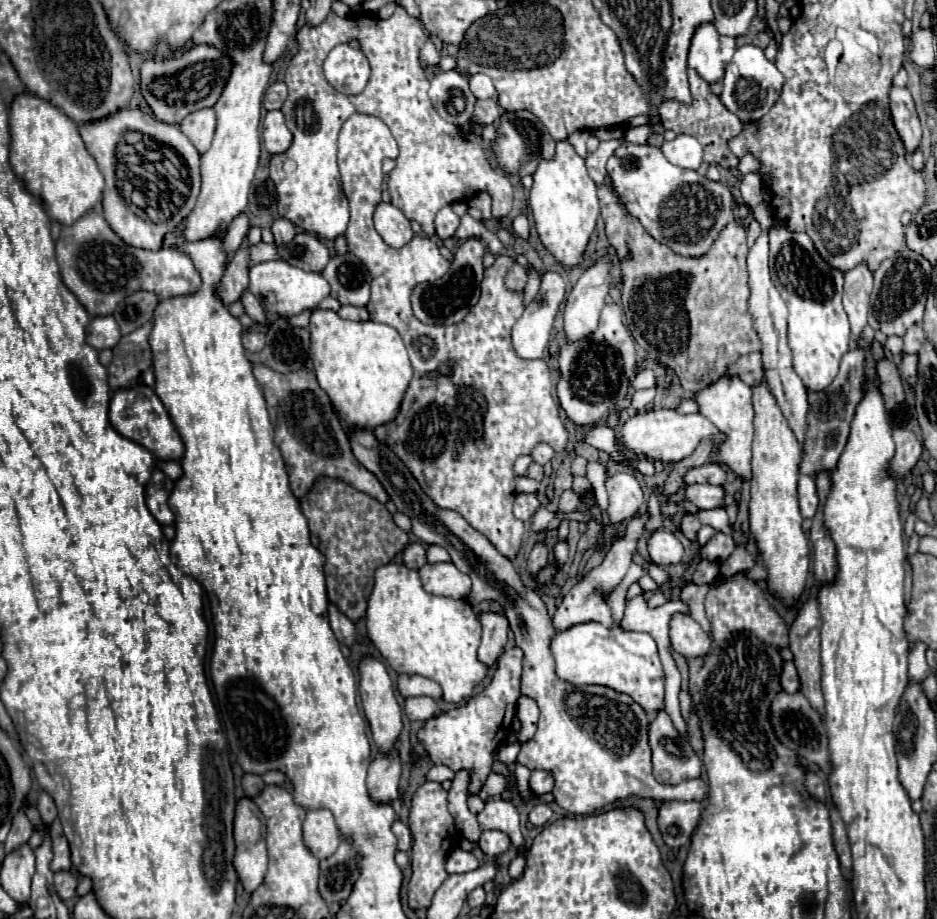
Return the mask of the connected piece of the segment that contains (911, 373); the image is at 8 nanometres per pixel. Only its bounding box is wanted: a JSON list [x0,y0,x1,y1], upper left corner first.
[900,354,916,386]

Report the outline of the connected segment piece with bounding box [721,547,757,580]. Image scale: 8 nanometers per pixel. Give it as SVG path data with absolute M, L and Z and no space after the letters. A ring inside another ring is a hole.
M736 547L730 557L722 563L723 580L734 574L749 570L756 564L757 556L750 555L744 547Z

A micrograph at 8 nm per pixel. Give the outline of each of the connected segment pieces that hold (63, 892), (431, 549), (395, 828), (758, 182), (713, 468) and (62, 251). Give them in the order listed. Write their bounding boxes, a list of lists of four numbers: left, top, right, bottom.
[[54,870,78,900],[426,546,450,564],[392,820,412,852],[739,173,765,209],[684,462,726,484],[56,210,200,316]]

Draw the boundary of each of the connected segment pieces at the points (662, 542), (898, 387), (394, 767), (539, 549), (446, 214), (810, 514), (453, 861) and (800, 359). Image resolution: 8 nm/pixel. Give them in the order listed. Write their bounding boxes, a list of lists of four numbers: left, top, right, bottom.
[[648,530,682,566],[876,358,906,412],[368,750,400,804],[528,540,550,576],[436,206,460,240],[798,474,818,518],[446,850,480,874],[768,226,850,392]]

